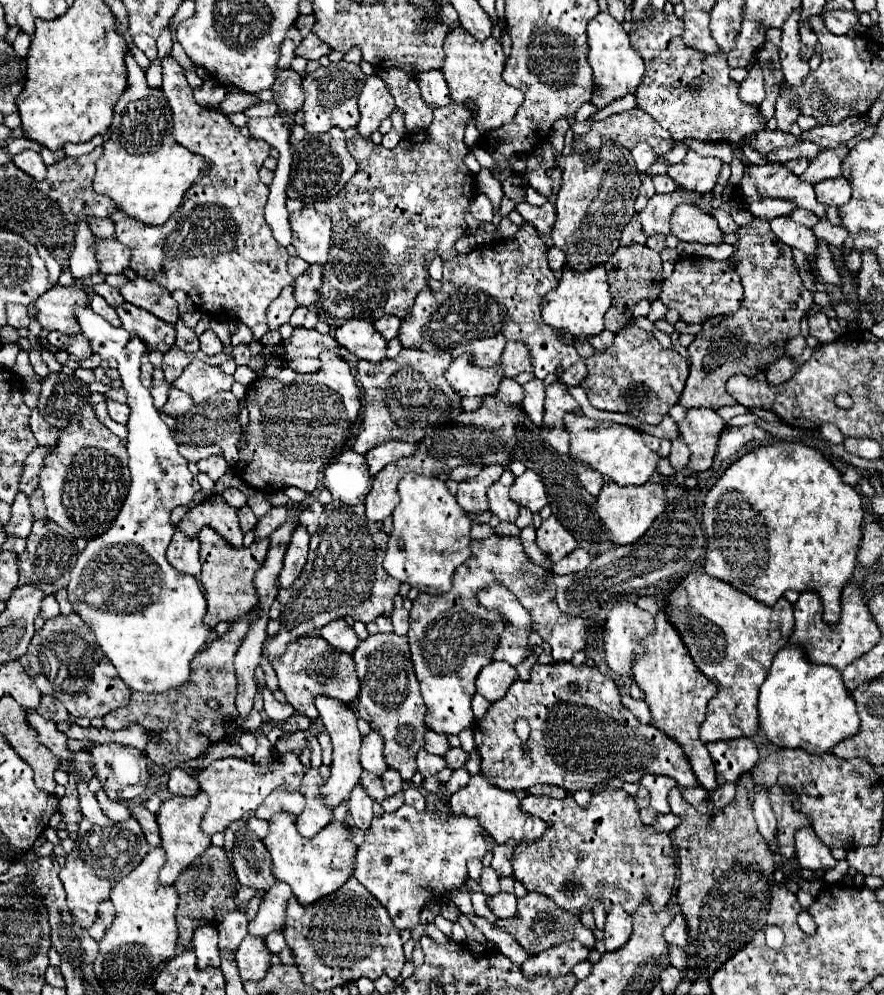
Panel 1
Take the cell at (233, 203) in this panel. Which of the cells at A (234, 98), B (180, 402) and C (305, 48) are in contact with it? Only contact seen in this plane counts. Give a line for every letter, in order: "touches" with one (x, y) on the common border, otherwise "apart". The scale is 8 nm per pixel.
A: touches (221, 112)
B: apart
C: apart

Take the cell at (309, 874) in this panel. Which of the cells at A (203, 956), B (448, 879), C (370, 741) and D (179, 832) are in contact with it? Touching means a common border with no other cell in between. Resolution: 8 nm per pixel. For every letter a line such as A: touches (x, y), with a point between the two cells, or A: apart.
A: apart
B: touches (354, 861)
C: apart
D: apart

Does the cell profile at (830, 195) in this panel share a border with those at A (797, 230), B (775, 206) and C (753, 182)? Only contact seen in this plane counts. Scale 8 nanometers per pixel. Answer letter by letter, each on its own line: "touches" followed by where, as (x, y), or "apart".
A: apart
B: apart
C: touches (817, 199)

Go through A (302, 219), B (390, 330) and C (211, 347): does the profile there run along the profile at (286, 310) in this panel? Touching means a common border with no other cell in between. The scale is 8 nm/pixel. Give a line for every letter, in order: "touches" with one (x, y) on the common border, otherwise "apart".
A: apart
B: apart
C: apart

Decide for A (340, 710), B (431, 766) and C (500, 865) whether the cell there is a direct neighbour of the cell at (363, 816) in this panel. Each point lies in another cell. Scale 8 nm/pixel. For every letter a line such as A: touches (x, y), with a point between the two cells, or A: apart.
A: touches (351, 792)
B: apart
C: apart

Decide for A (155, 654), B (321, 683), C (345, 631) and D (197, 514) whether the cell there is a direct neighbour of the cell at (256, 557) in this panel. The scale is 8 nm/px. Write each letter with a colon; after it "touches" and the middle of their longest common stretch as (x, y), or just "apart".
A: touches (205, 614)
B: apart
C: apart
D: touches (221, 536)

